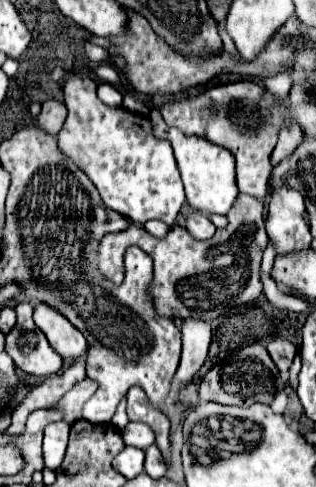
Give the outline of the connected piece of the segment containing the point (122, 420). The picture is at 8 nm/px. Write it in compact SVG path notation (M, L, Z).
M124 397L122 402L118 405L118 410L116 410L114 418L112 418L112 425L118 428L118 430L123 430L128 423L129 419L126 413L126 398Z

